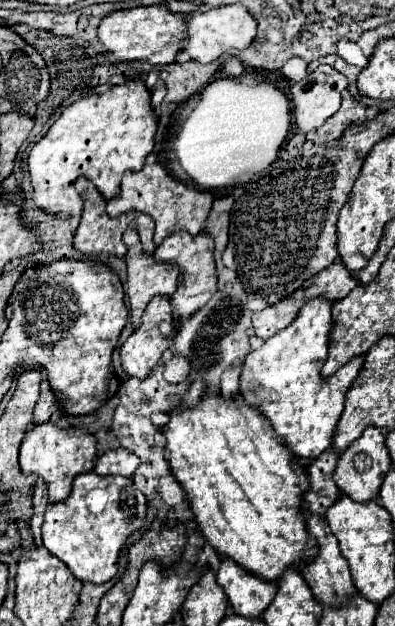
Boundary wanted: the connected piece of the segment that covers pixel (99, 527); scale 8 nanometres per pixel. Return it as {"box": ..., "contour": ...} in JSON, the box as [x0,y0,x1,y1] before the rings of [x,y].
{"box":[42,482,146,584],"contour":[[[110,482],[110,486],[106,486],[106,490],[94,488],[94,490],[84,490],[84,492],[86,492],[86,496],[82,492],[78,492],[78,488],[76,488],[76,492],[72,492],[66,500],[62,500],[54,506],[48,504],[46,514],[44,514],[44,524],[42,524],[42,542],[44,542],[44,548],[50,550],[50,554],[60,558],[72,570],[76,580],[104,584],[104,582],[112,580],[118,572],[118,554],[120,554],[122,544],[134,530],[138,530],[144,524],[146,498],[132,484],[118,486],[118,482],[114,482],[114,484]]]}

